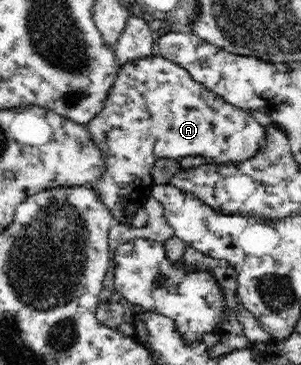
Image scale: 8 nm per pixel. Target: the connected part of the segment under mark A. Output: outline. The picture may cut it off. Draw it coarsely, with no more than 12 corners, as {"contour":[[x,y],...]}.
{"contour":[[159,54],[120,65],[88,122],[116,223],[158,158],[247,160],[266,126]]}

